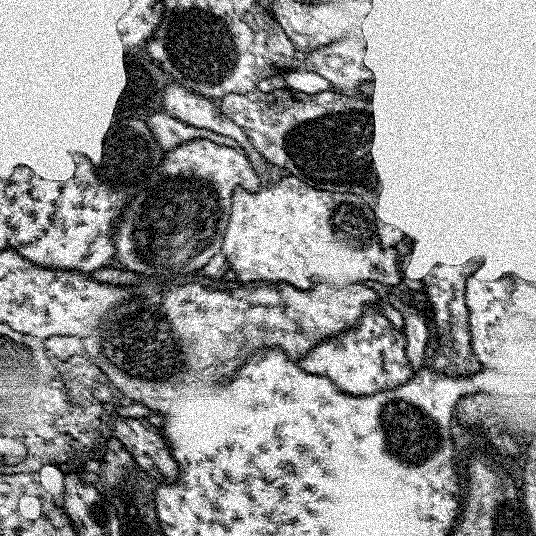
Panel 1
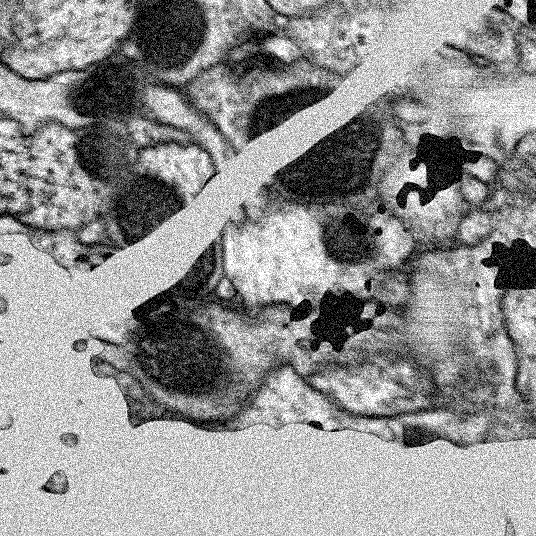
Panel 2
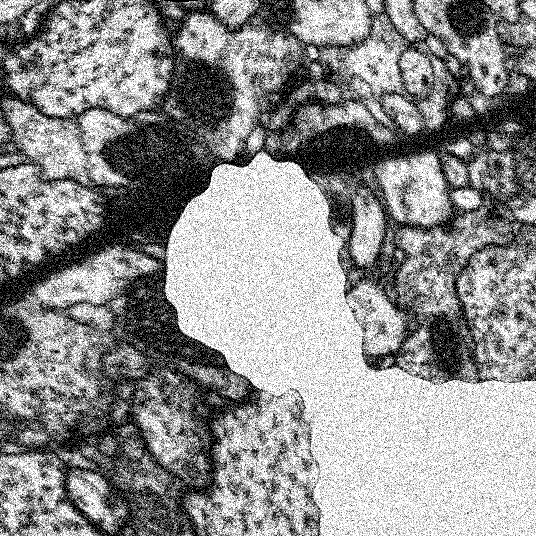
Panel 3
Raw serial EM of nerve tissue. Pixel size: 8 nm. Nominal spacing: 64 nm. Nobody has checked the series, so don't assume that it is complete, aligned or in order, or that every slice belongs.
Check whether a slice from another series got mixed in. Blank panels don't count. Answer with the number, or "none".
none

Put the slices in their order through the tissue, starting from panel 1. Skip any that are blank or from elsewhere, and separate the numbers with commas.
1, 2, 3

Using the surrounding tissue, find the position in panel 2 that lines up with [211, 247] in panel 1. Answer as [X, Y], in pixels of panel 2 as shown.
[215, 273]

